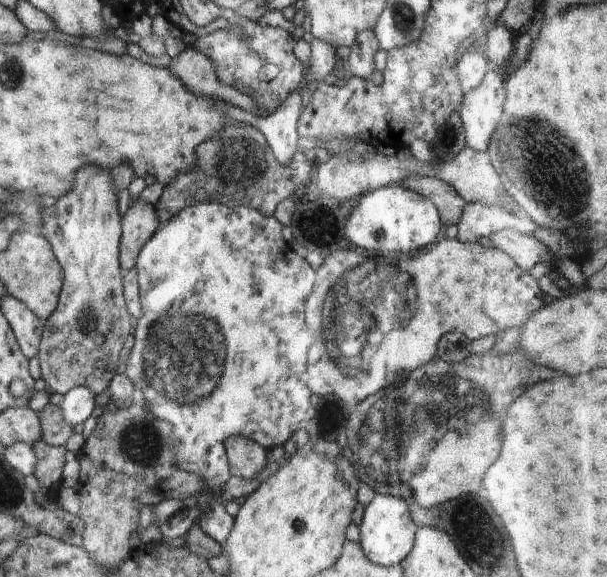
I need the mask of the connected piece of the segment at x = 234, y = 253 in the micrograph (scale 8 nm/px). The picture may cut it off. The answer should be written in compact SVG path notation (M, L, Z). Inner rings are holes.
M203 202L193 207L186 207L164 226L160 226L160 229L142 247L134 268L137 274L139 299L143 313L139 320L135 322L133 335L136 341L134 341L134 347L130 353L130 359L126 363L124 373L128 376L132 384L134 384L137 399L145 405L147 411L154 418L167 422L171 426L170 442L177 470L194 473L206 482L200 492L204 496L207 495L205 506L201 511L201 515L197 518L195 525L208 537L221 545L227 540L234 524L234 511L230 510L231 507L224 506L215 496L215 492L220 492L231 477L225 442L229 438L241 436L242 438L254 441L265 451L272 450L275 447L284 445L298 429L306 427L304 413L310 409L310 389L306 385L306 381L308 381L308 373L306 373L306 351L312 345L312 335L306 331L306 323L304 323L304 301L310 295L312 285L314 285L316 279L314 279L312 267L302 257L298 257L284 243L284 239L280 237L280 229L282 229L282 225L274 217L265 216L255 208L245 206L231 208L224 204Z

